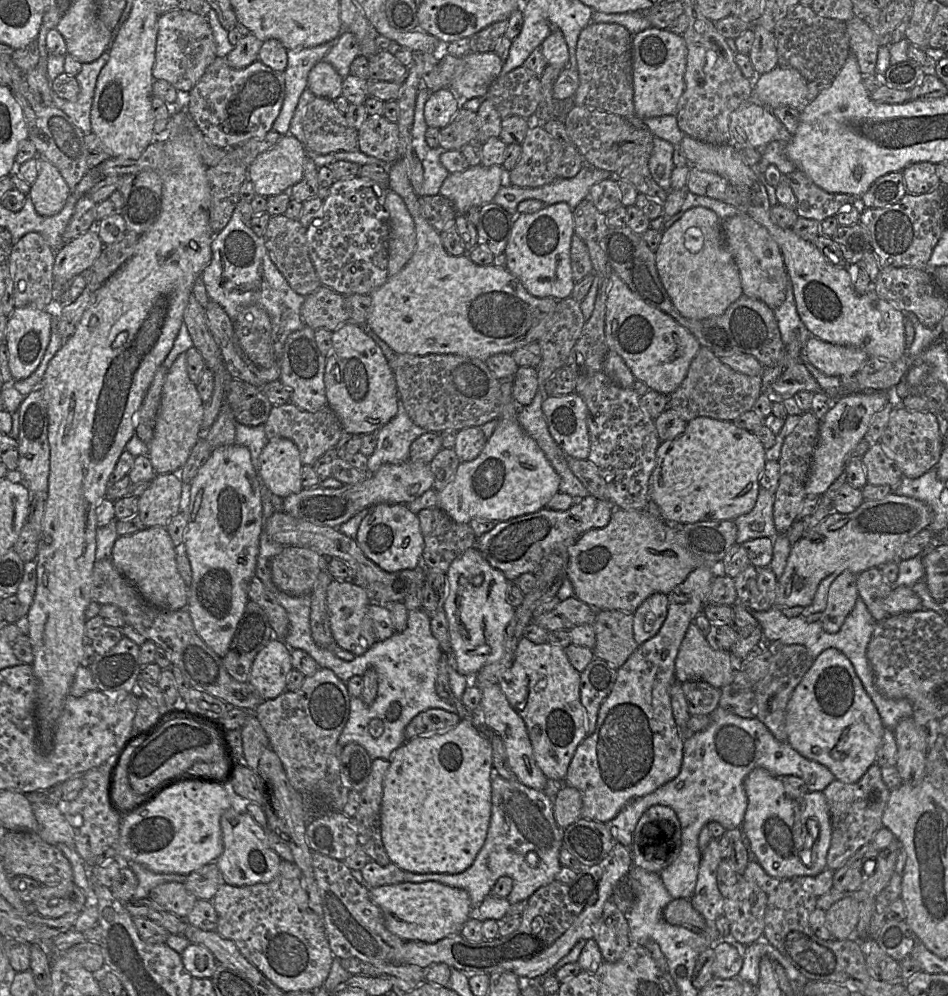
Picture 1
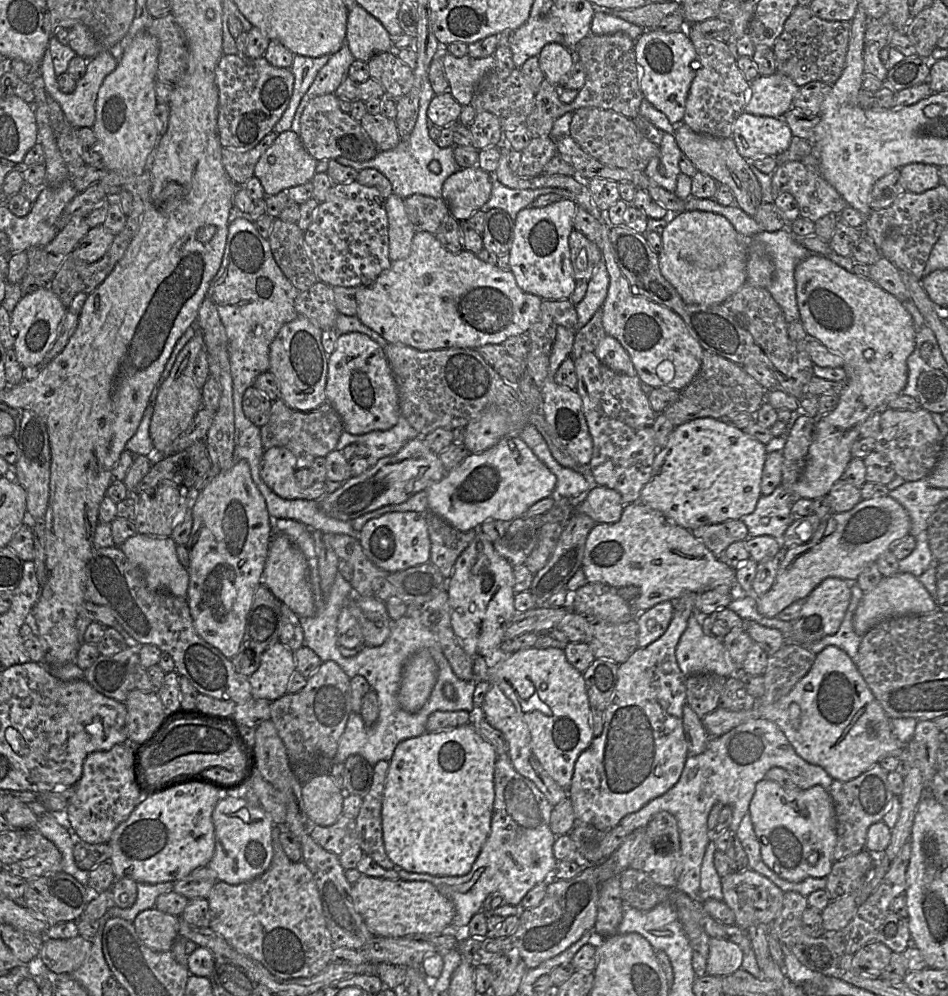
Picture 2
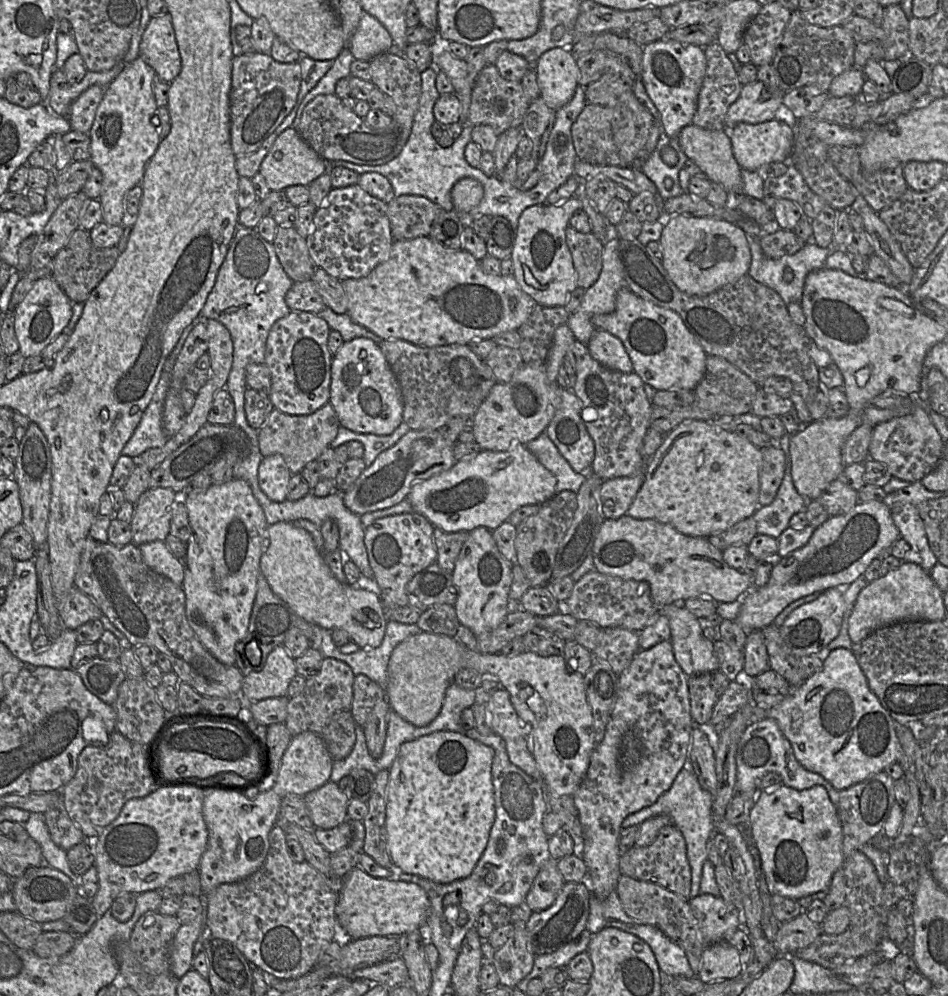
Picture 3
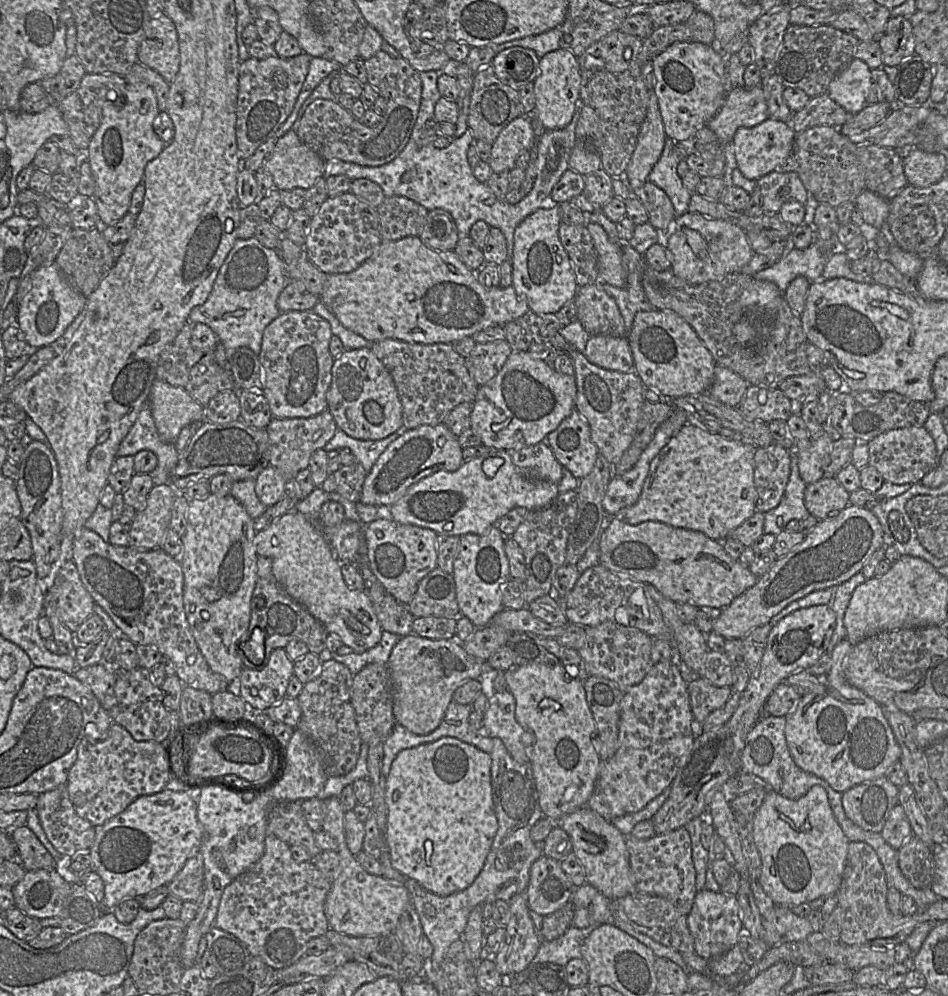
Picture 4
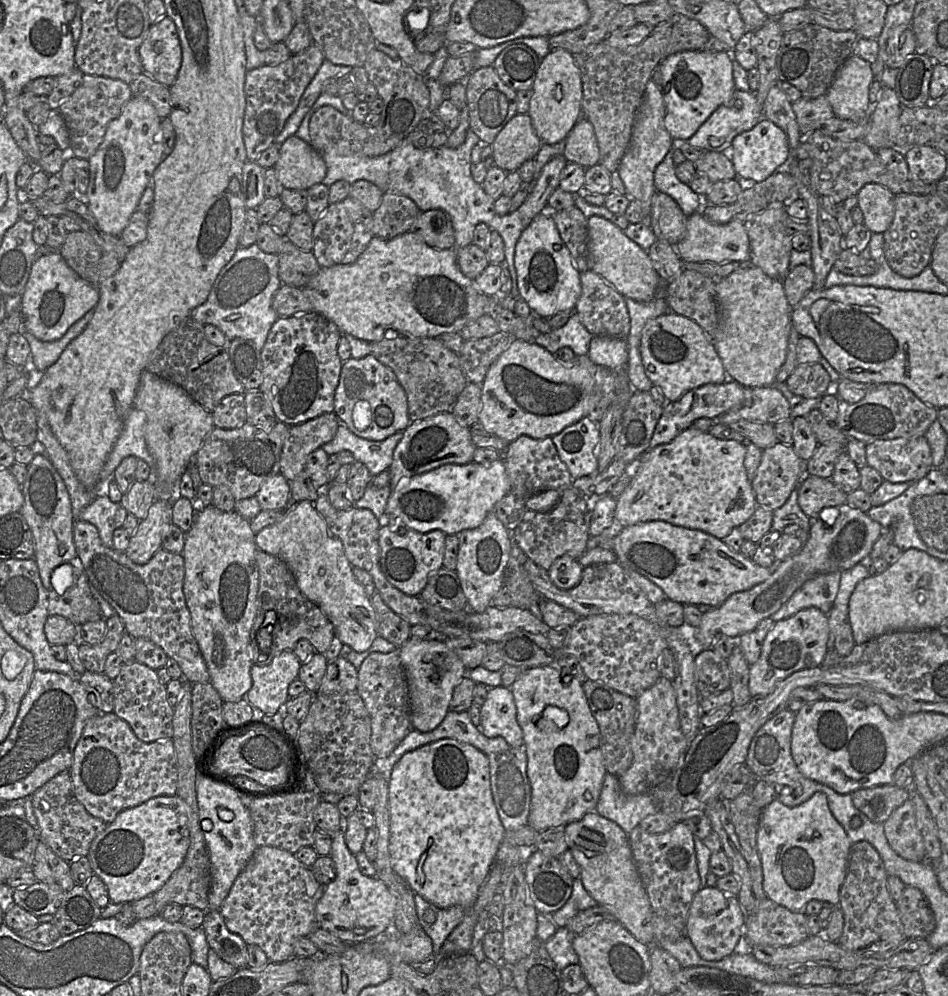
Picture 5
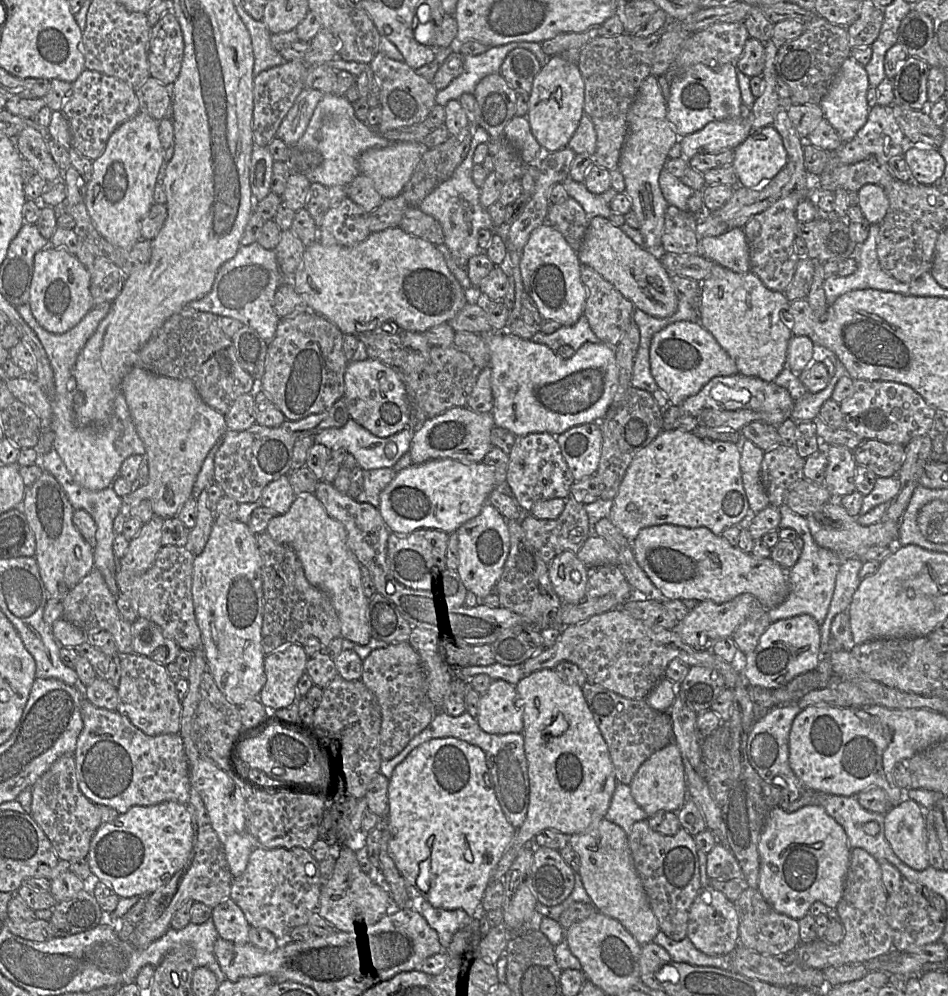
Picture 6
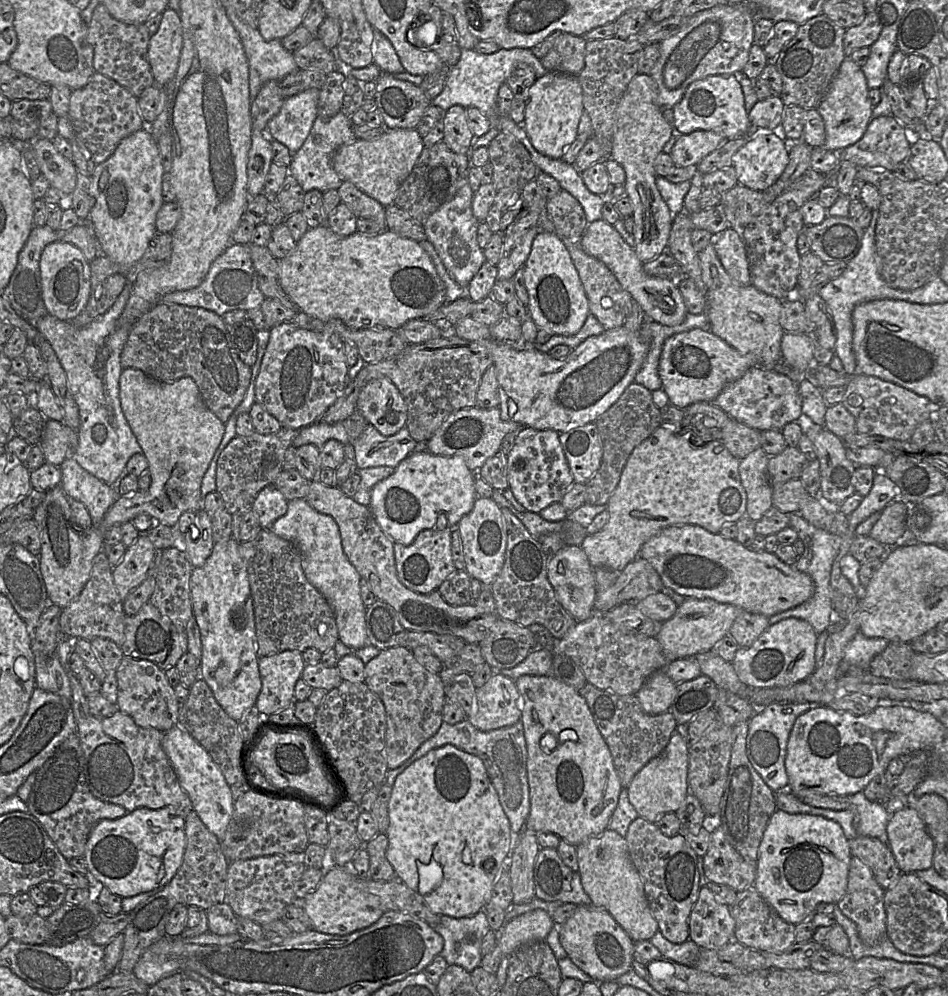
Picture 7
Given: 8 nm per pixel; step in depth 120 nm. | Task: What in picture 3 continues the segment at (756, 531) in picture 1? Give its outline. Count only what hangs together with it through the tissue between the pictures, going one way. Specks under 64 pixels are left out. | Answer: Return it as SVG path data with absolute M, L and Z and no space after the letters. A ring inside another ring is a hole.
M785 453L785 474L773 502L767 506L759 506L752 516L756 521L757 534L778 540L789 527L791 517L800 511L806 511L807 504L808 500L794 486L790 453Z

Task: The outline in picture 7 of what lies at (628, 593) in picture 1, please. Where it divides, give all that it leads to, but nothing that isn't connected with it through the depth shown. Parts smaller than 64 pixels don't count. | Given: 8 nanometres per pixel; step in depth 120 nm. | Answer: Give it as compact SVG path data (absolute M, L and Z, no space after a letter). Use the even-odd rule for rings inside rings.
M675 525L661 530L643 544L639 557L652 565L666 589L685 598L710 598L766 617L794 608L814 593L811 577L782 562L774 553L755 552L736 539L710 533L699 525Z

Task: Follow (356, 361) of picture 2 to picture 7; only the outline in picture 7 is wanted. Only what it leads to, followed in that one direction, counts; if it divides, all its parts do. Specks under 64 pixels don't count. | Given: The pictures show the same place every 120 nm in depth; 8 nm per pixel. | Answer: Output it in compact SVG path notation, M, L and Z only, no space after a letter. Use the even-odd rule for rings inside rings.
M388 378L374 379L364 386L359 393L357 411L386 437L406 427L407 405Z

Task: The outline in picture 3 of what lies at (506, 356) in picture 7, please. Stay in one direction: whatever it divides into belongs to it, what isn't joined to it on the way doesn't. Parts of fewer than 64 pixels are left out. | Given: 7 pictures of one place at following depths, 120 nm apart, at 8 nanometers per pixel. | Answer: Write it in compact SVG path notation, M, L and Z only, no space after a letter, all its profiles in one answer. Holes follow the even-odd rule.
M522 364L507 383L496 383L490 390L487 398L480 405L471 419L471 427L475 442L482 451L502 452L510 449L514 444L527 444L544 433L553 419L560 405L560 389L557 383L548 380L545 373L545 365Z

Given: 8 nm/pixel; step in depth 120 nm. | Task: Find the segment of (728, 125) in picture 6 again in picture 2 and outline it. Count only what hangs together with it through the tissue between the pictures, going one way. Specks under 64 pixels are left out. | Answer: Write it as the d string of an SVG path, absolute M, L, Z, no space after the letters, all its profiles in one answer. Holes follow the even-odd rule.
M780 72L770 76L759 75L750 82L748 102L743 111L783 119L792 108L799 88L792 79Z

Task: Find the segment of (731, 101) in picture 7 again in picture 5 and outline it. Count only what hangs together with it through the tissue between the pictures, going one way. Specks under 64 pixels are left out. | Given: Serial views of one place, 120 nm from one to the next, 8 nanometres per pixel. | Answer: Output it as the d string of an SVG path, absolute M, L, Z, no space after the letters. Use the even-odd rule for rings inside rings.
M688 50L665 57L659 64L665 103L665 128L673 139L687 141L735 91L732 61L725 51Z

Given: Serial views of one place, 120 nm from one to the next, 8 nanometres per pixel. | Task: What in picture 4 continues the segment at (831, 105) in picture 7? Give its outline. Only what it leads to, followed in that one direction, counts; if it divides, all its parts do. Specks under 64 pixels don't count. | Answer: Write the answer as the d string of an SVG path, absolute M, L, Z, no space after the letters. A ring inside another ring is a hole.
M853 58L832 80L828 94L837 104L855 115L867 105L871 83L869 66L861 59Z

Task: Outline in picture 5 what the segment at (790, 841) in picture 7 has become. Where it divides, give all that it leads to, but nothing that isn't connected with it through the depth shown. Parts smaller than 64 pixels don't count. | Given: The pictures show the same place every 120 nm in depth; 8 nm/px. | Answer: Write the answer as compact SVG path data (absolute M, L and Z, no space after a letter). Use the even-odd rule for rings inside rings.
M823 792L814 793L807 801L796 807L788 807L778 799L762 810L757 849L762 863L763 889L768 899L792 912L803 912L811 900L839 905L840 889L844 882L852 842L843 826L836 820L828 807Z

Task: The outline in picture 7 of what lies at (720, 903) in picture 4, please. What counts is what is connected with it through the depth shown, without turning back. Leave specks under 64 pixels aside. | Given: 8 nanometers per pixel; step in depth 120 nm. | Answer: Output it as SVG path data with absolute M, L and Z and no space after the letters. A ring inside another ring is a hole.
M702 886L689 917L689 939L701 949L717 949L734 940L734 928L731 906Z

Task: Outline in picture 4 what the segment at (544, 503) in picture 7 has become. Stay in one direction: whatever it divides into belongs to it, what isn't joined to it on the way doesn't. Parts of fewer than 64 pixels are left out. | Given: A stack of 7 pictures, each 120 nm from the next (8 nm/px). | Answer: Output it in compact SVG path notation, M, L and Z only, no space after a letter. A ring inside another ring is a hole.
M546 441L512 450L514 465L527 477L558 485L563 466L556 459Z

